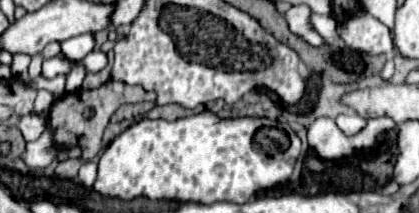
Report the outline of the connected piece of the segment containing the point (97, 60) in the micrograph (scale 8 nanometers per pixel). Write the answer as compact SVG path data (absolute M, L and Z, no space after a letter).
M91 51L85 59L81 59L81 63L87 67L89 73L99 73L101 69L107 67L109 59L107 59L107 53L103 51Z

